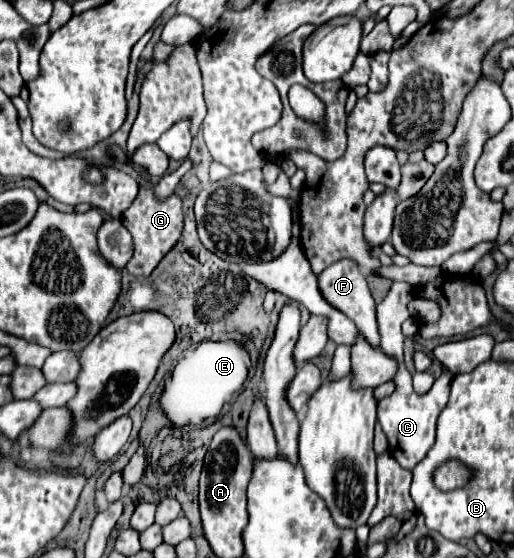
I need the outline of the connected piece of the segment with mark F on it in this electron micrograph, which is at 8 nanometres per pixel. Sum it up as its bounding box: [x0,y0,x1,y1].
[317,260,379,348]

